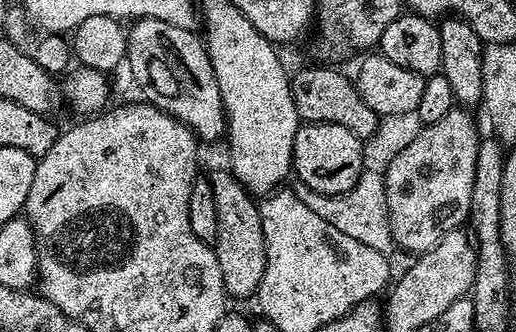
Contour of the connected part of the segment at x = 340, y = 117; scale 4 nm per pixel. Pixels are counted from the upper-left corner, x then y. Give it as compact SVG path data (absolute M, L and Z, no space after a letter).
M320 65L321 67L301 67L292 72L289 80L291 97L295 101L298 120L307 123L330 123L331 125L343 125L343 129L351 129L355 137L362 141L375 134L379 117L363 101L361 94L357 92L354 80L349 79L333 65Z

